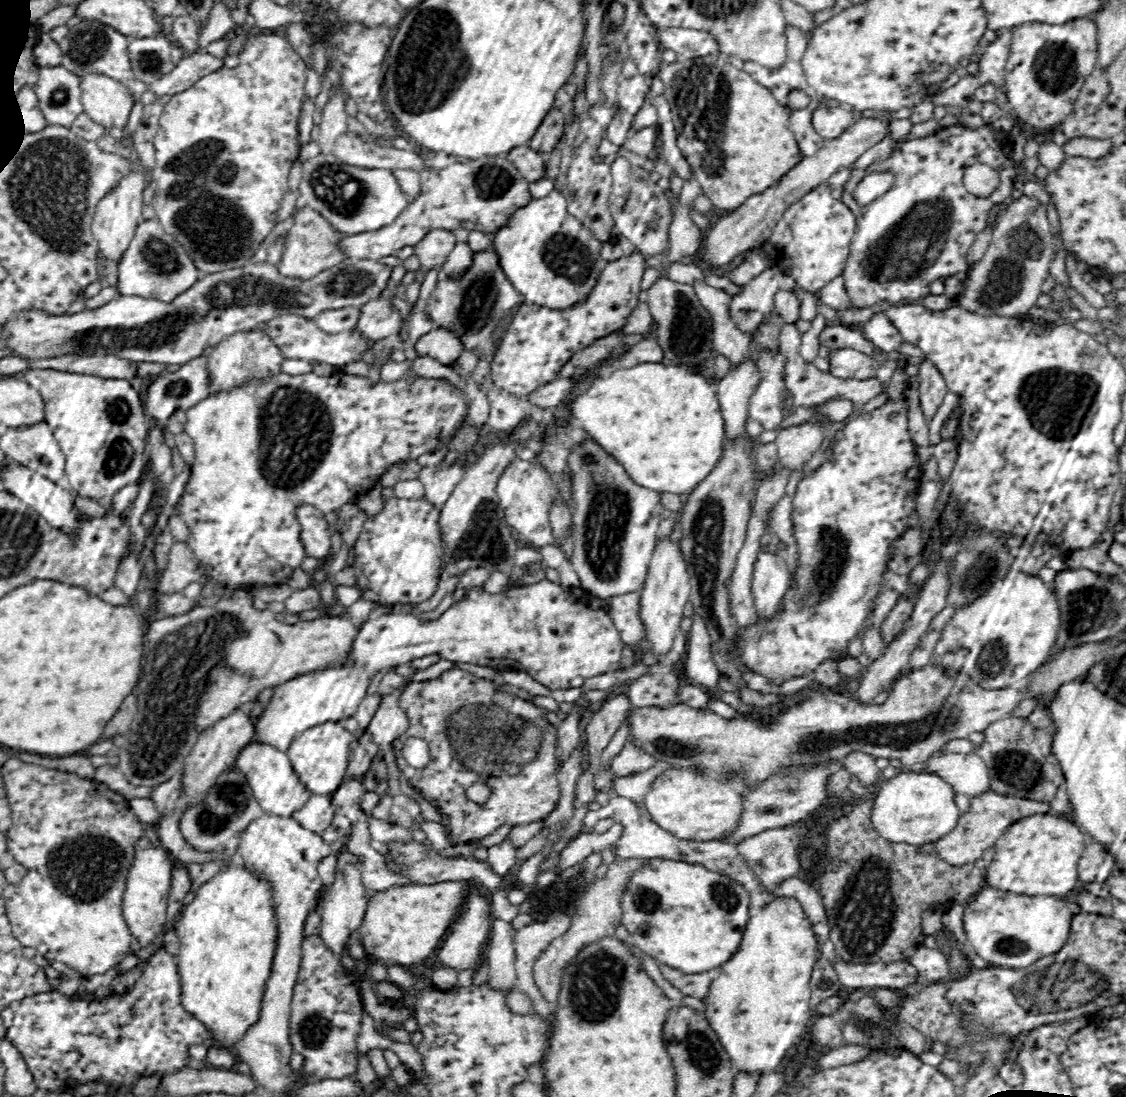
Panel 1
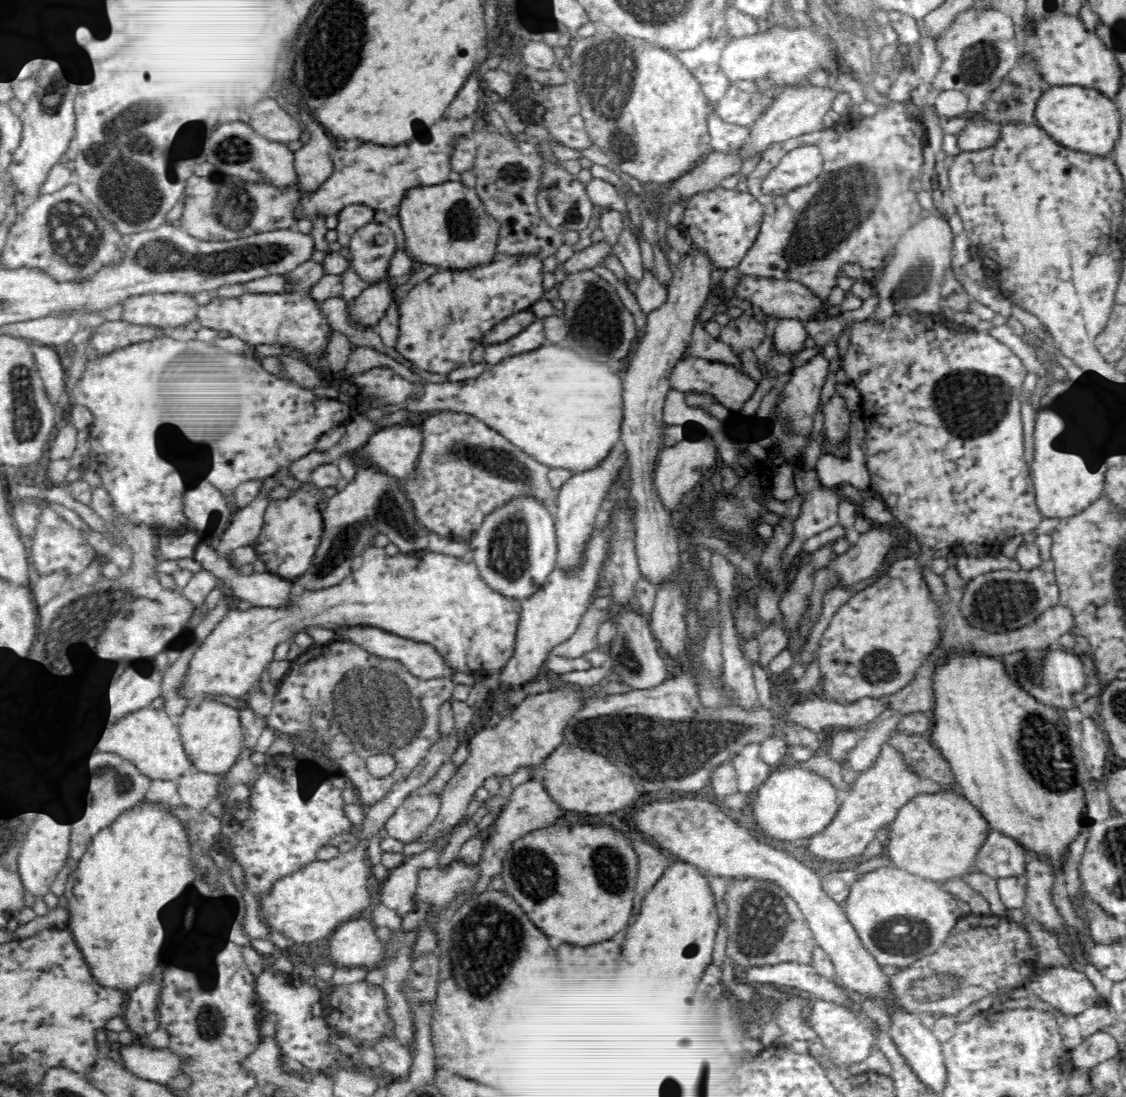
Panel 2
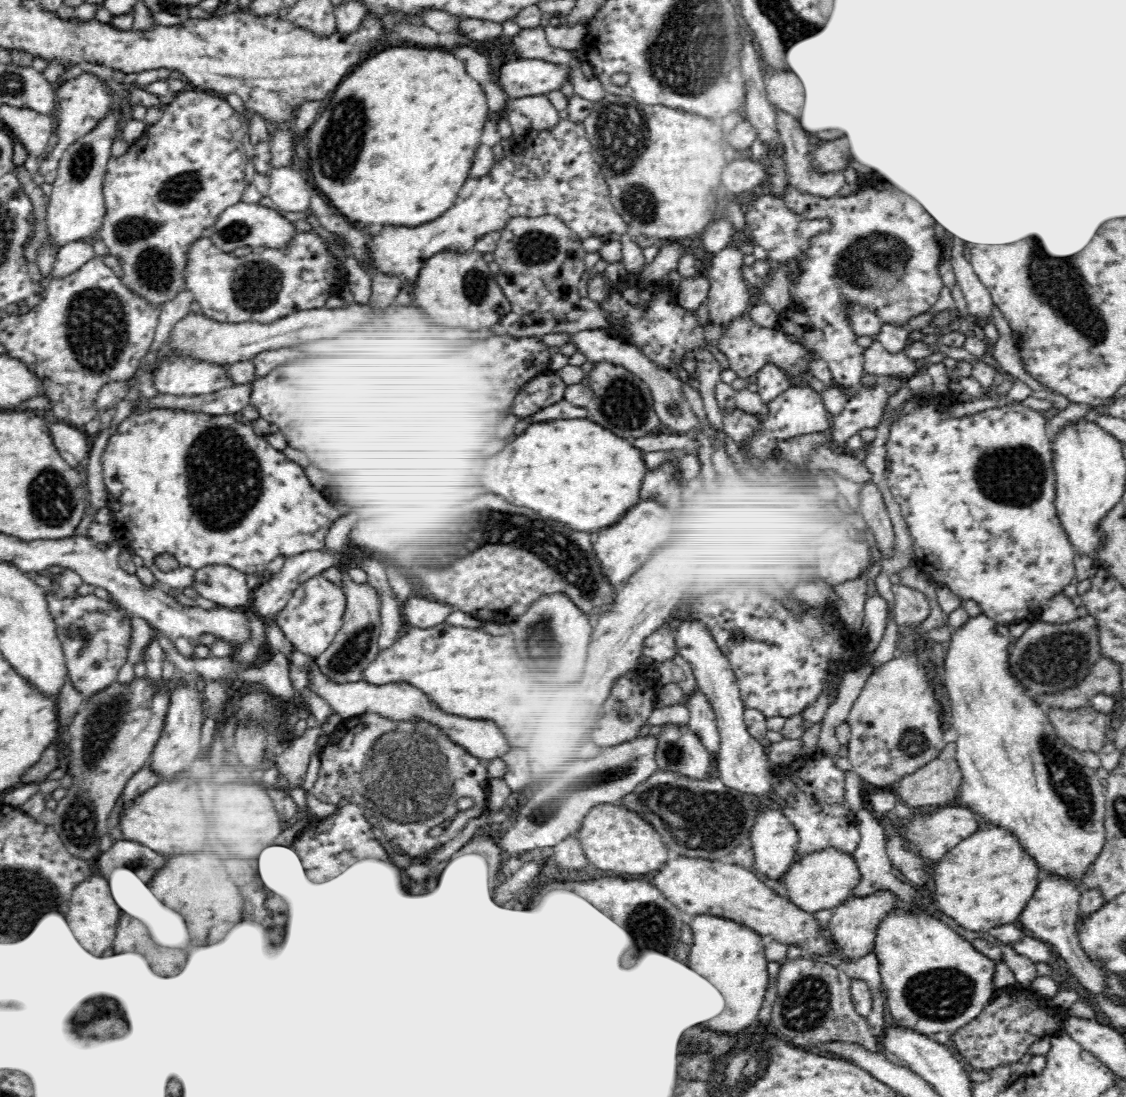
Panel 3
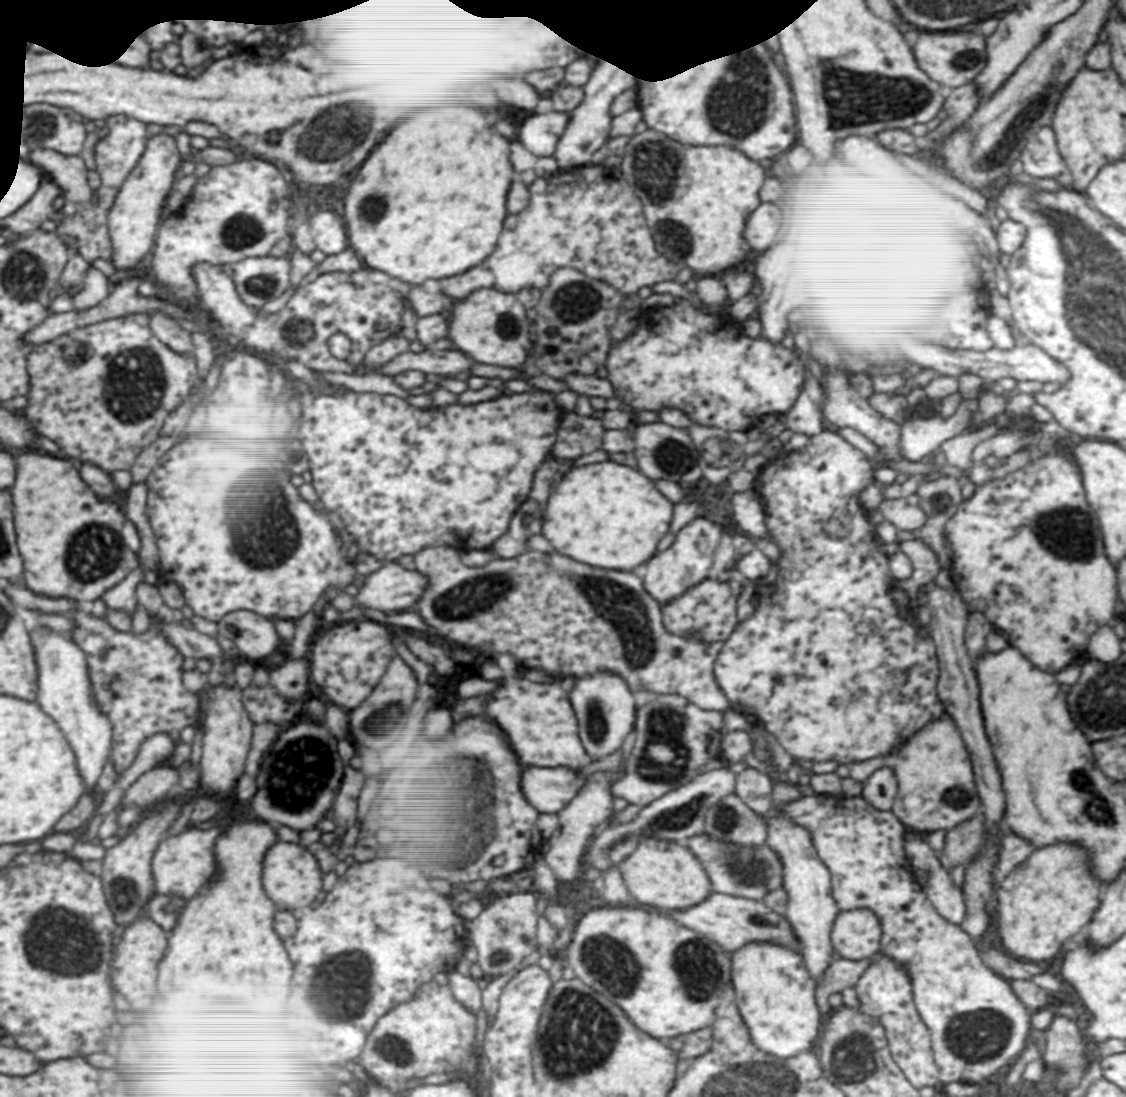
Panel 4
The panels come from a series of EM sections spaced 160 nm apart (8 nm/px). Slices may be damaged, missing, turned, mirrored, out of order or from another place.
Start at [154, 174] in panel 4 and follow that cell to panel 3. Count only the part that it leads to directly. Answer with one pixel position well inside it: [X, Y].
[75, 210]

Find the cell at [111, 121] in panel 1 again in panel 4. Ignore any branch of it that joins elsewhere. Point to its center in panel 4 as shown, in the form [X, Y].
[69, 172]

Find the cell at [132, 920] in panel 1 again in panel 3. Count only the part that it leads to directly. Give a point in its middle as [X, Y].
[90, 928]

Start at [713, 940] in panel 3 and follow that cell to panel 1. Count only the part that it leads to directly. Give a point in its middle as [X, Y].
[759, 1003]

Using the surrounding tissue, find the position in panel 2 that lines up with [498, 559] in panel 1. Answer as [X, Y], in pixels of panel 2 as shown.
[397, 534]

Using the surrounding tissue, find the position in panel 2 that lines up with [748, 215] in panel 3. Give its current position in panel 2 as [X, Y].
[730, 151]

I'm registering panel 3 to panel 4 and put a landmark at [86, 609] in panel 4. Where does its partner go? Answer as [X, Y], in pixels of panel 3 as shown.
[46, 562]

